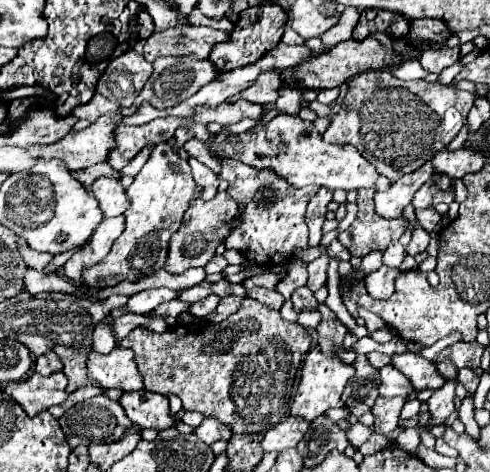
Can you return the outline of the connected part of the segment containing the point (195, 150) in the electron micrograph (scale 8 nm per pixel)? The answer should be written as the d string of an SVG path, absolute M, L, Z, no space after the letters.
M190 138L188 142L184 142L184 146L182 146L190 156L194 156L194 158L198 158L200 162L204 162L208 168L212 168L216 174L220 172L220 162L218 160L214 160L212 156L210 156L210 152L208 152L208 148L206 148L206 144L204 142L200 142L200 140L196 140L196 138Z

